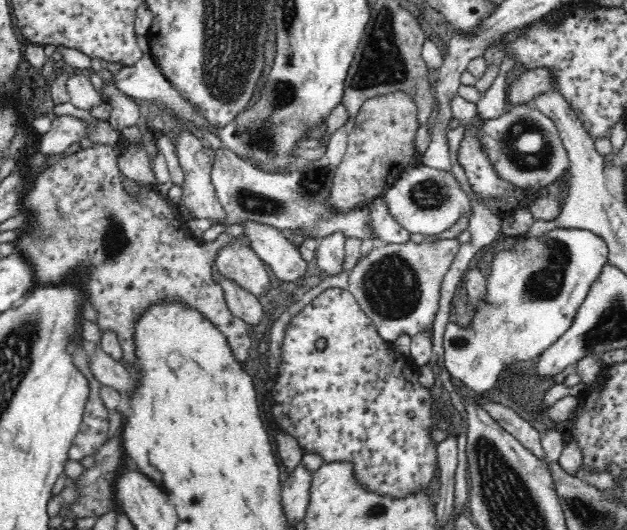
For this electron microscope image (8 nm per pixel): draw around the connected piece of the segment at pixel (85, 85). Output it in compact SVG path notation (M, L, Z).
M77 71L66 80L66 89L71 98L71 103L78 109L92 110L104 102L94 82L89 78L87 72Z

